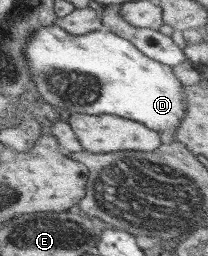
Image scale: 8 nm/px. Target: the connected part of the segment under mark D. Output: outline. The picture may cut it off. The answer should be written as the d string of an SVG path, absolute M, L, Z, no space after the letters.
M48 25L35 30L23 53L37 94L63 111L121 116L172 136L183 119L185 94L172 67L148 58L129 40L109 30L75 35L61 26Z

